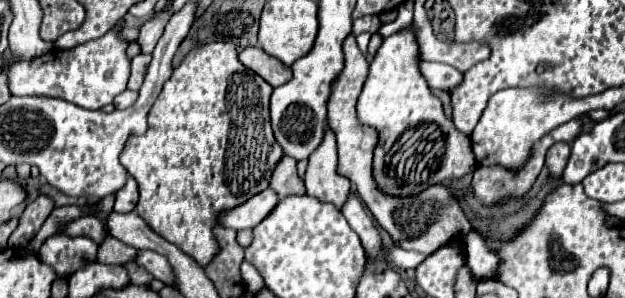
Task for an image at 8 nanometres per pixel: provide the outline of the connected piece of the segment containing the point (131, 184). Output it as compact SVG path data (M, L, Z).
M133 178L127 180L123 190L119 190L117 200L115 200L115 210L117 212L131 212L137 204L137 182Z

